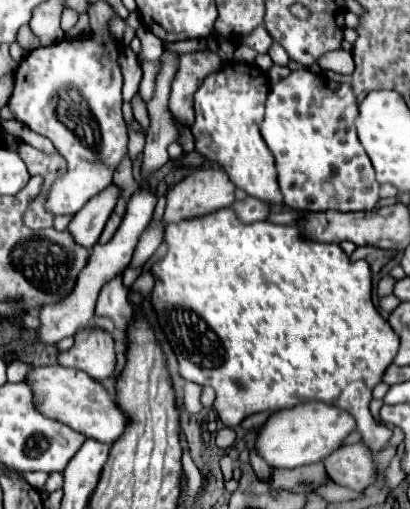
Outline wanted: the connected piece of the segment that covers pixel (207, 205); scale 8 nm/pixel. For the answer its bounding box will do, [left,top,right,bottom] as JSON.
[164,169,234,223]

